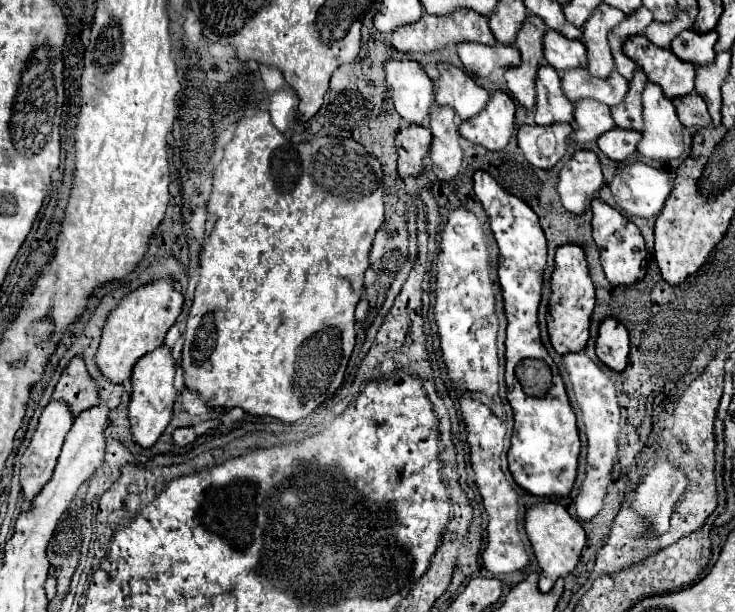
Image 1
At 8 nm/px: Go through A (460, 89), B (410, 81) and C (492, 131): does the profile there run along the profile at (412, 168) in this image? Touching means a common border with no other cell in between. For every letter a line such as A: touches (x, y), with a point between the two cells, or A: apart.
A: apart
B: touches (419, 125)
C: apart

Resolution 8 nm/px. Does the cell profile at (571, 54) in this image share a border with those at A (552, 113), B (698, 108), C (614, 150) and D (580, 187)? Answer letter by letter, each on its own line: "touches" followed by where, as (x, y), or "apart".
A: touches (552, 67)
B: apart
C: apart
D: apart

